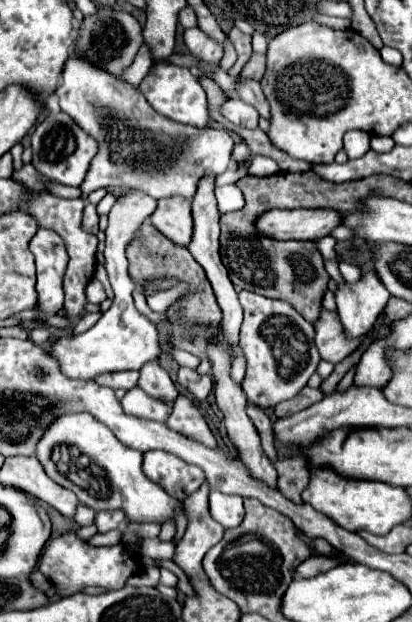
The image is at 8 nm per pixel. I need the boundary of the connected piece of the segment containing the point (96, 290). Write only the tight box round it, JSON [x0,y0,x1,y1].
[86,279,106,303]

